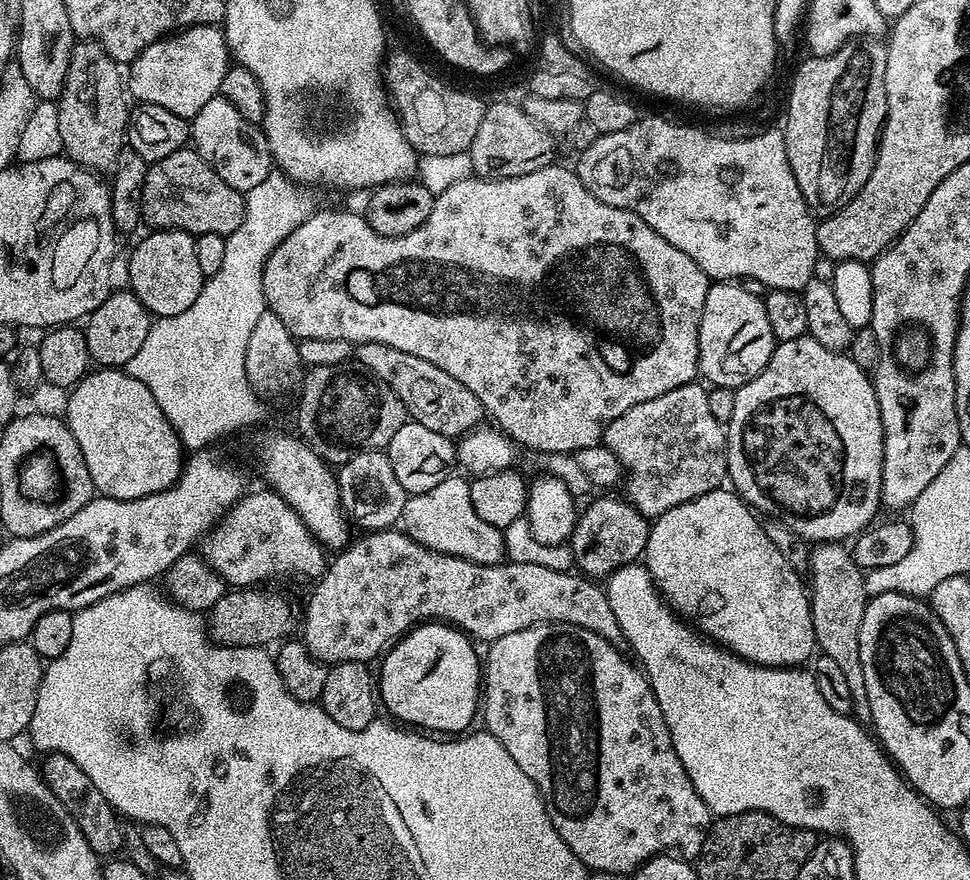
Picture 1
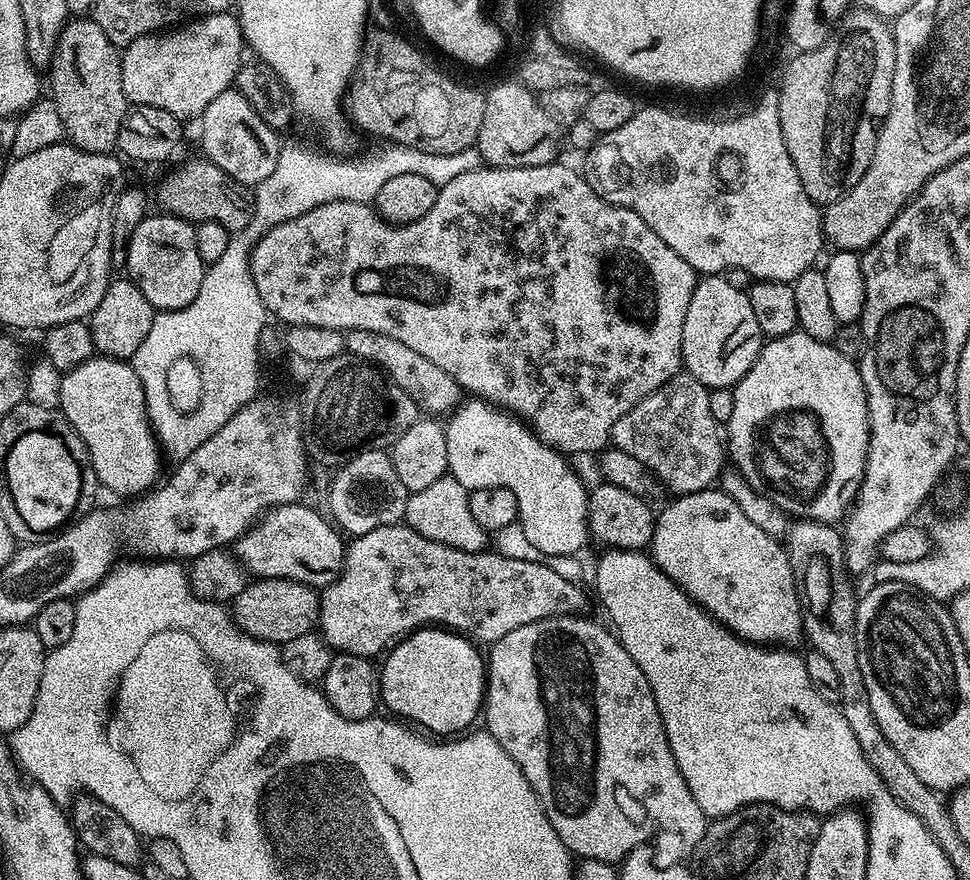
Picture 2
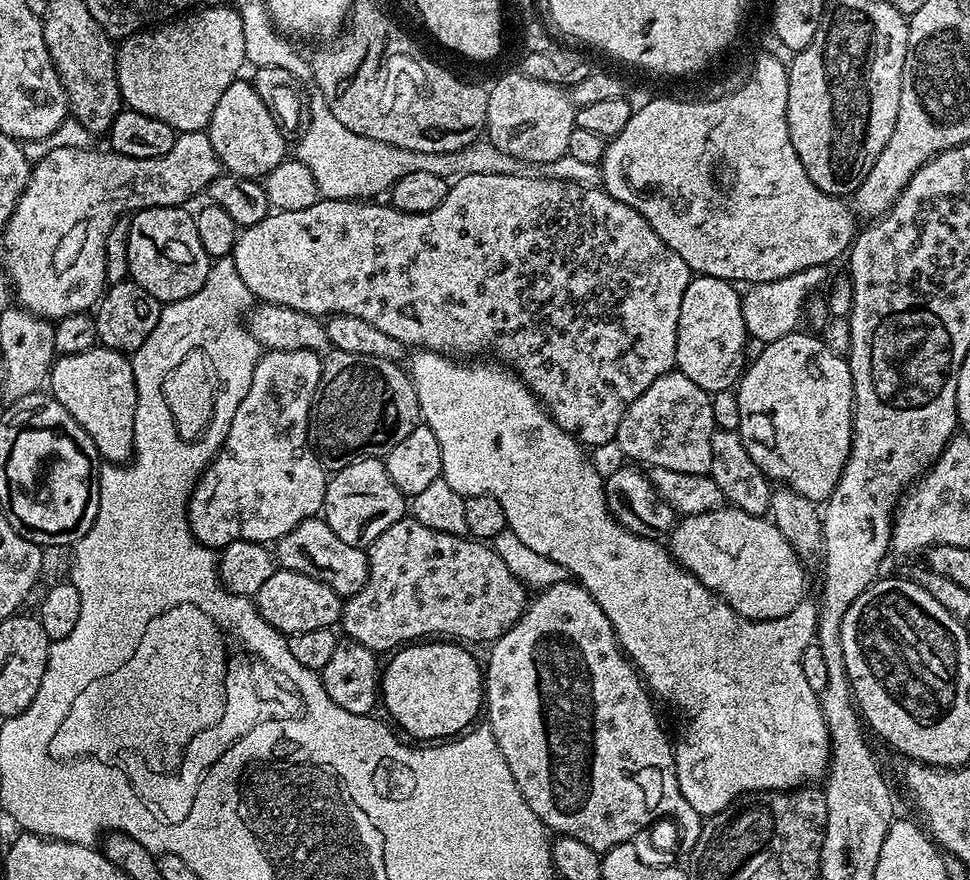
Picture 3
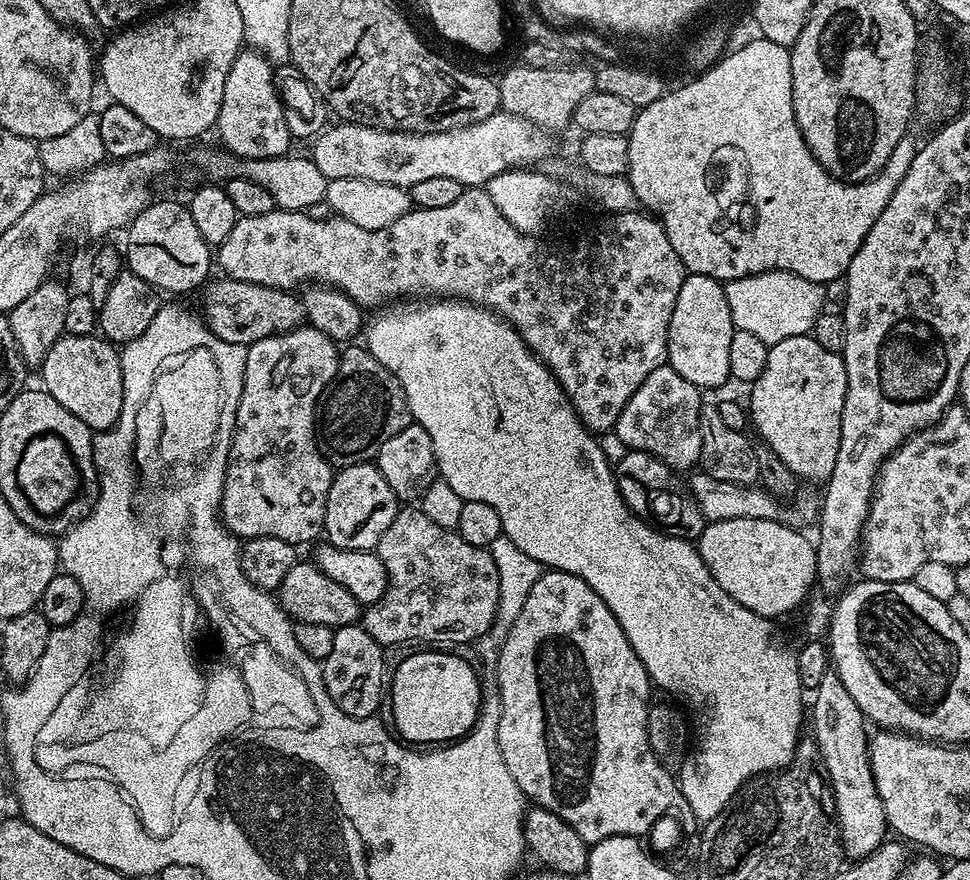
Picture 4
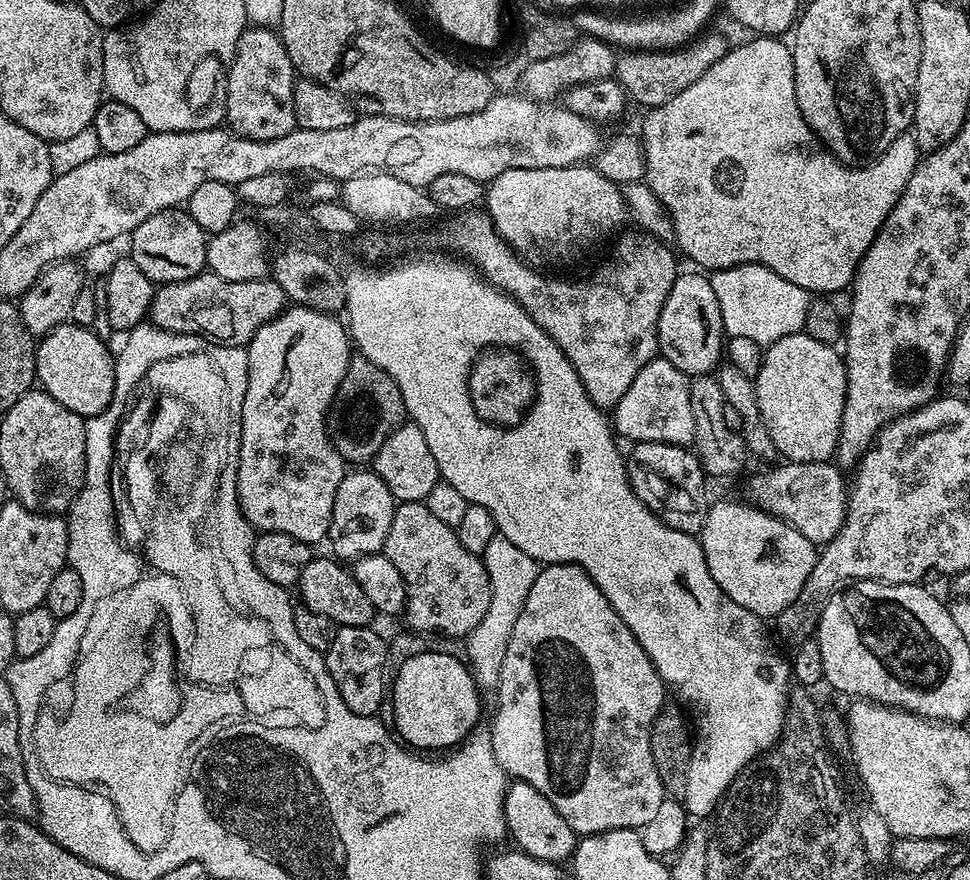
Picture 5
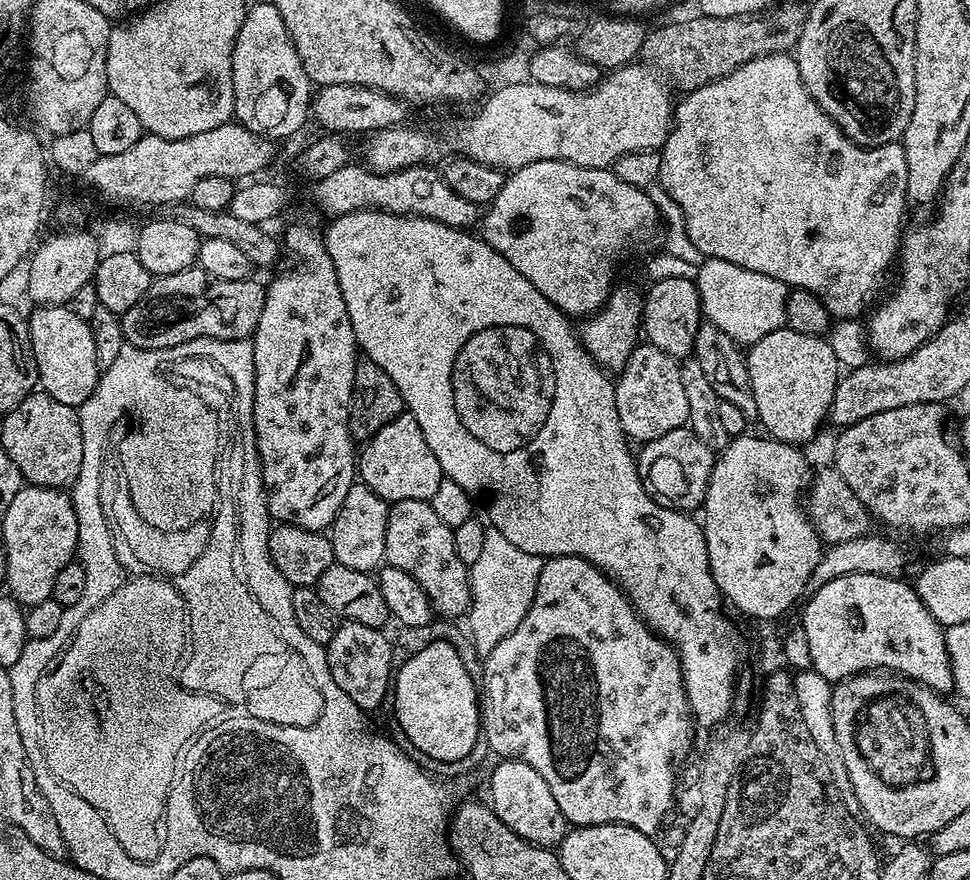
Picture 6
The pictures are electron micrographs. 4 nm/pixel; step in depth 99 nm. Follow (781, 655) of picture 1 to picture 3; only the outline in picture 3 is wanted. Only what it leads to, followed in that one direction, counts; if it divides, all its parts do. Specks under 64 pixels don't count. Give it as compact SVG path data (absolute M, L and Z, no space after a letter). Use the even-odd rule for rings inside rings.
M721 506L712 509L710 512L703 512L697 516L685 516L677 523L676 527L670 533L670 551L674 559L683 567L687 568L692 575L698 578L698 582L702 582L702 586L709 588L711 592L724 599L733 610L740 616L746 617L748 620L783 620L786 614L790 614L794 610L794 606L798 606L800 601L805 599L804 592L804 568L800 556L790 546L790 542L786 542L786 538L782 538L782 530L778 530L778 526L772 523L771 519L755 516L754 514L746 514L742 510L731 506Z

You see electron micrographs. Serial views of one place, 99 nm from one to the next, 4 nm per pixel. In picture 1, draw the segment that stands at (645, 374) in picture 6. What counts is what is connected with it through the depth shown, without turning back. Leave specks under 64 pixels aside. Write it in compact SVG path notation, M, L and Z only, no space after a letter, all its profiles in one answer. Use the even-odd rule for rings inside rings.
M700 382L683 384L666 394L658 394L658 398L650 398L650 402L630 406L618 418L607 421L602 443L618 458L626 480L628 476L628 503L649 518L666 514L666 510L674 510L674 506L682 506L702 494L713 492L725 483L728 474L726 428L710 414L708 388Z

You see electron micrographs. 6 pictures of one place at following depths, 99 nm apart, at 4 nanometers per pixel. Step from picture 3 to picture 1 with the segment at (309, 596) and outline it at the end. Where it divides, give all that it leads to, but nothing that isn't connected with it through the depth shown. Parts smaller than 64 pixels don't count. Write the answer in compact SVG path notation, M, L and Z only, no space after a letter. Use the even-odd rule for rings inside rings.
M256 586L228 590L222 598L218 598L218 602L214 602L206 620L206 631L212 643L223 648L264 648L291 637L295 628L297 631L298 612L292 609L291 602L276 592L267 596L260 590Z

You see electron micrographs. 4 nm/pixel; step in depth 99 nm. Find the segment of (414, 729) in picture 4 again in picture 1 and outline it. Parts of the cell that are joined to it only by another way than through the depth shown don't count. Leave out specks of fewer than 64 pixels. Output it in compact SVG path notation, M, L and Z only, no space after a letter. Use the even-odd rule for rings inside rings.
M424 622L419 626L413 627L411 630L404 633L403 636L399 637L383 653L382 659L379 661L380 672L378 668L378 700L381 705L384 704L388 707L388 712L395 718L397 721L403 722L408 726L415 726L420 730L427 730L432 734L464 734L473 727L472 719L477 719L478 716L478 705L482 700L482 660L476 657L476 648L477 645L473 643L471 639L459 627L453 626L447 622Z

